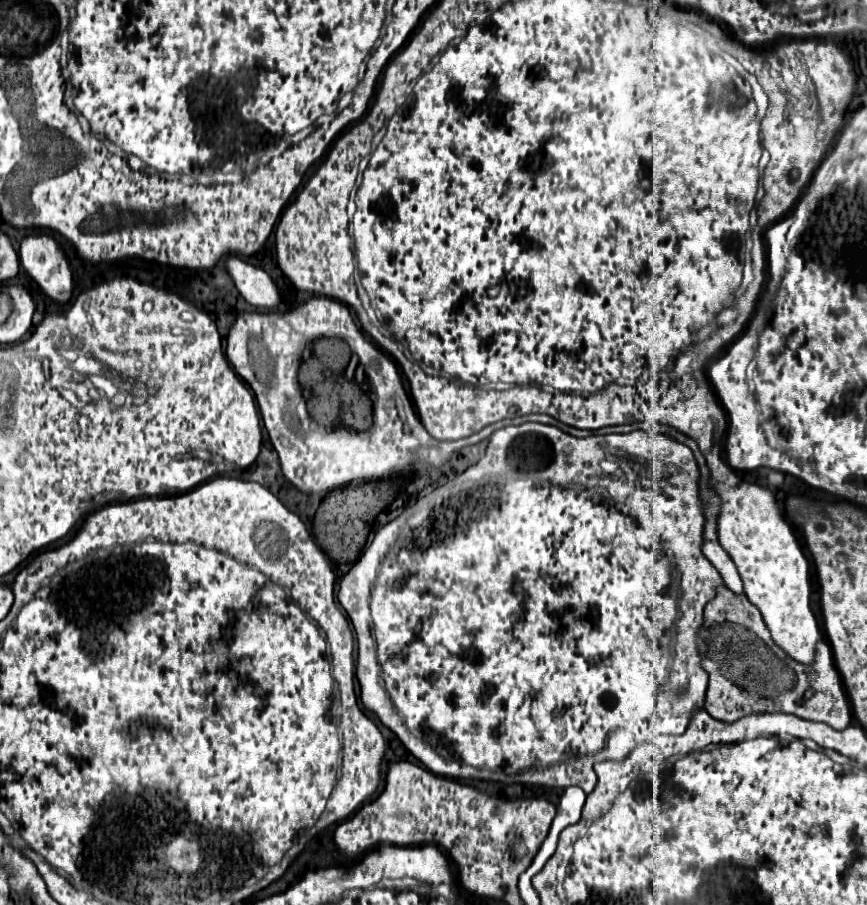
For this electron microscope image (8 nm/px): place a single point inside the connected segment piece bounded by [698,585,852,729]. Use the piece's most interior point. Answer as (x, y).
(742, 679)

